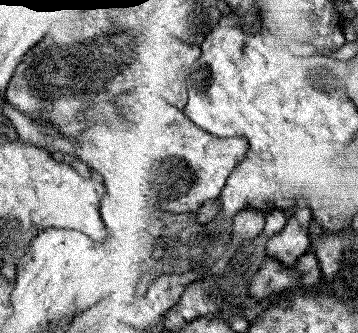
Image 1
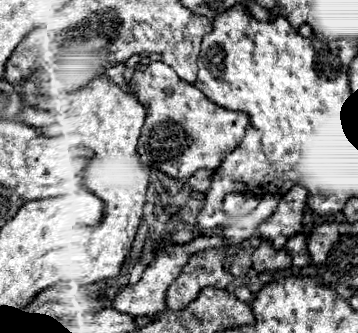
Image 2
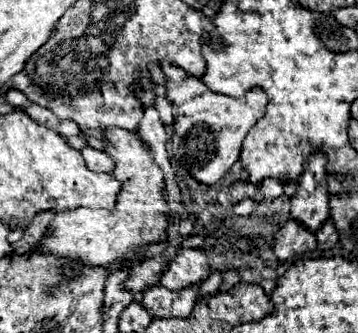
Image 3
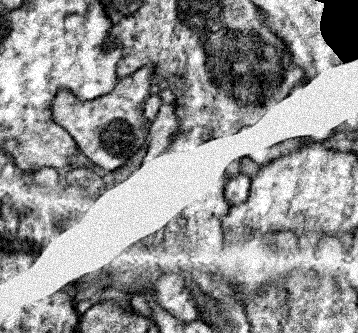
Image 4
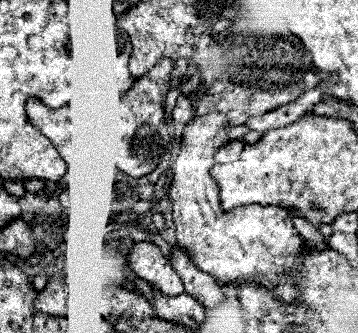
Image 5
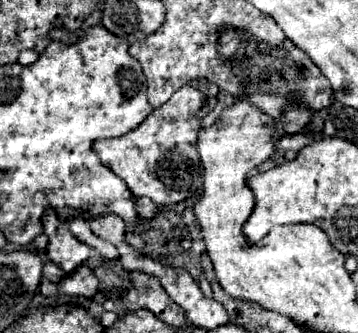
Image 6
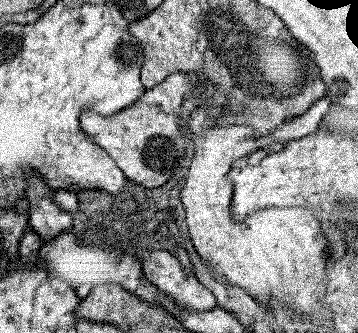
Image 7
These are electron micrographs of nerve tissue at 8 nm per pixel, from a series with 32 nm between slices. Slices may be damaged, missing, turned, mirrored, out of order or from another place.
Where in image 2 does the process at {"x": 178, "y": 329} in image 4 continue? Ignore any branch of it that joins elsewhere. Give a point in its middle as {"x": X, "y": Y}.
{"x": 108, "y": 324}

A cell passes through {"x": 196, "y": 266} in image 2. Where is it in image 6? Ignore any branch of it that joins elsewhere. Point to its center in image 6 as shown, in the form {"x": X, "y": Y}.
{"x": 146, "y": 293}

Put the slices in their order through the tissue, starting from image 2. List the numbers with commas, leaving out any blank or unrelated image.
2, 6, 1, 7, 5, 3, 4

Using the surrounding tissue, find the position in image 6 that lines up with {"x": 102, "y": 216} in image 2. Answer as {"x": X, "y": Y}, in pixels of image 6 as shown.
{"x": 242, "y": 241}

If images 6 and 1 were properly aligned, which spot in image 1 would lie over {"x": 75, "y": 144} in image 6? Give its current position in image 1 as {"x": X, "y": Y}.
{"x": 262, "y": 139}

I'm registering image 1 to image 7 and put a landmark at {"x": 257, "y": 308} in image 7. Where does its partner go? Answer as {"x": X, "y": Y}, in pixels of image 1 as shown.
{"x": 93, "y": 311}

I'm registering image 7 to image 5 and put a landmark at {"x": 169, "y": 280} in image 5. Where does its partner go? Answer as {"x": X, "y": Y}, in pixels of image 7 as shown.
{"x": 197, "y": 291}

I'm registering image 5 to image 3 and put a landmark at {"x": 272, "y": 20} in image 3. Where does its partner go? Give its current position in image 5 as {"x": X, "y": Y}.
{"x": 16, "y": 20}

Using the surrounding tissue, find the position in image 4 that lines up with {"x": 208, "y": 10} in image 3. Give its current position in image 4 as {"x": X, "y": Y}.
{"x": 115, "y": 16}

